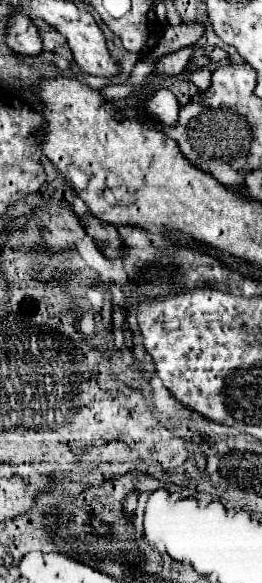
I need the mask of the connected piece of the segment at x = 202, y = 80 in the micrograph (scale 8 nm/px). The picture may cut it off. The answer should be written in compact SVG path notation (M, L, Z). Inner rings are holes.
M199 69L197 73L193 73L191 77L189 77L189 81L193 81L201 91L205 91L207 87L209 87L209 83L211 83L211 73L209 73L209 69Z

